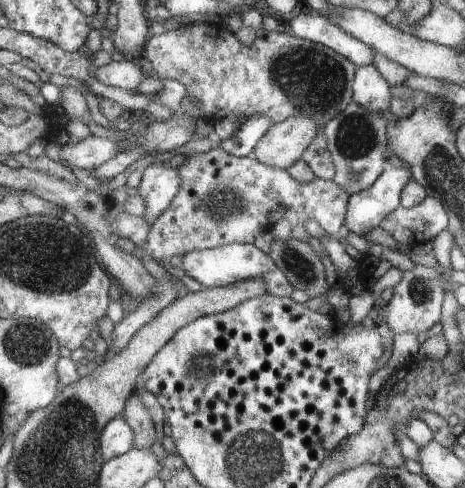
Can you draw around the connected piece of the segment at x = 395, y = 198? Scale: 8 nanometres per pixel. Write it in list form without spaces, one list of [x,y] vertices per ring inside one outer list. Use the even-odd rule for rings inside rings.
[[[403,163],[402,166],[395,166],[395,168],[387,168],[386,171],[375,181],[373,186],[369,186],[367,190],[357,192],[351,196],[347,203],[347,216],[345,220],[345,228],[349,232],[357,234],[357,236],[364,236],[368,232],[375,230],[381,226],[381,223],[387,220],[389,214],[393,214],[399,208],[402,200],[403,188],[413,179],[411,174],[411,166]]]

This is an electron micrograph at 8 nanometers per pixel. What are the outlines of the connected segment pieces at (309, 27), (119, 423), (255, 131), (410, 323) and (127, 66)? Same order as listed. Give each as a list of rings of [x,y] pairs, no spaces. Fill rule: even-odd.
[[[297,11],[290,20],[282,20],[282,27],[293,36],[332,48],[357,66],[374,64],[373,55],[377,52],[370,45],[343,32],[340,26],[333,24],[329,18],[321,16],[319,12]]]
[[[122,414],[116,417],[110,424],[107,424],[102,435],[102,454],[107,462],[130,452],[134,447],[134,429]]]
[[[251,116],[241,126],[233,138],[220,140],[215,147],[217,150],[231,153],[238,157],[252,157],[254,150],[259,146],[263,137],[274,127],[273,120],[267,116]]]
[[[415,264],[413,268],[403,272],[403,278],[393,288],[393,298],[383,311],[383,316],[387,318],[389,331],[393,335],[403,333],[418,335],[439,323],[446,296],[446,291],[441,288],[441,279],[445,280],[441,270],[420,264]]]
[[[125,58],[120,62],[111,62],[101,66],[95,72],[96,79],[103,85],[136,91],[147,78],[138,64]]]

